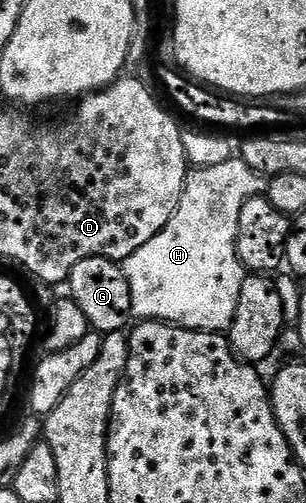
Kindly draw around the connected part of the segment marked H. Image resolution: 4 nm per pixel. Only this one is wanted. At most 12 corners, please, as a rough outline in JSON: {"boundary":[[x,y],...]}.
{"boundary":[[240,159],[193,167],[123,262],[134,318],[228,330],[247,270]]}

